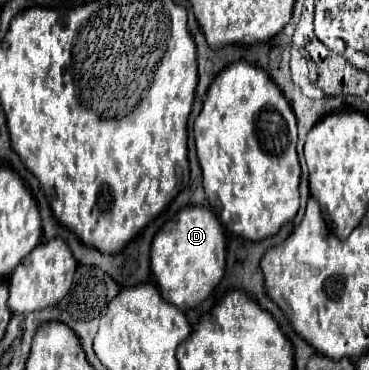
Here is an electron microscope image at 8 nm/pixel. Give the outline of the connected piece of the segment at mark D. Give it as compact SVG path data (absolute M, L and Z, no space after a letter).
M185 206L153 238L151 274L159 284L163 300L187 310L195 308L223 278L226 264L226 235L219 218L205 206Z

